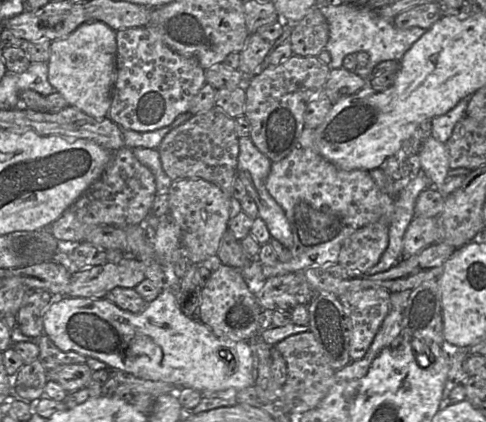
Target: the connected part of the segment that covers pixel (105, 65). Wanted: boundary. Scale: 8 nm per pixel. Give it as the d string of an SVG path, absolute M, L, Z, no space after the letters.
M100 21L84 23L67 37L52 41L48 81L54 90L64 97L68 106L75 107L93 118L104 119L108 116L116 81L116 55L116 31Z

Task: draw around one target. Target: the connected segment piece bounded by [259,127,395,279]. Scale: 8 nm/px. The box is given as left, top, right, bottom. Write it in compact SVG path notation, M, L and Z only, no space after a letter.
M304 128L295 148L284 159L271 165L266 180L266 188L274 200L282 207L293 234L291 258L287 262L278 262L275 266L261 264L261 272L268 279L293 272L303 272L312 266L338 262L344 241L356 230L377 221L387 221L389 226L394 213L395 198L381 191L369 171L343 170L323 158L315 144L314 129Z

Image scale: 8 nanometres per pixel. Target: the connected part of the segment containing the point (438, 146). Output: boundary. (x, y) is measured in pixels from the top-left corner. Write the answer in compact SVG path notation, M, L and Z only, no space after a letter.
M433 136L426 139L419 153L422 172L433 185L440 185L448 177L449 152L445 143L439 142Z

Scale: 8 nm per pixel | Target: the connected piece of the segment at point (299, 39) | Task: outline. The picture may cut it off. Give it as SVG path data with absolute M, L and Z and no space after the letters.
M314 5L296 24L290 36L292 51L299 56L318 56L329 39L329 26L320 7Z

